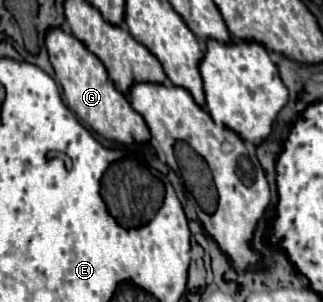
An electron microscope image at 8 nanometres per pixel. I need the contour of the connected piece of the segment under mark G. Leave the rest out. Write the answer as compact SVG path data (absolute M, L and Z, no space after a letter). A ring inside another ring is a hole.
M56 28L56 30L48 30L48 38L44 42L50 56L50 64L56 72L56 78L64 90L66 102L72 112L76 112L84 122L88 122L100 136L110 138L114 142L122 142L122 144L148 142L150 132L144 118L140 118L140 114L132 110L126 96L118 92L114 84L108 80L108 72L104 64L78 38L64 32L62 28Z

